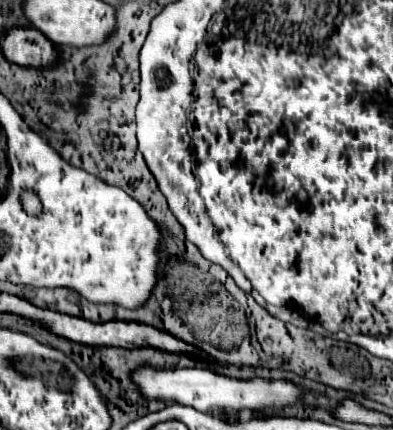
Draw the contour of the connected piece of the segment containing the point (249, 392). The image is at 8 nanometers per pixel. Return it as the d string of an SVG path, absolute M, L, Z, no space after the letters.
M140 366L140 370L134 374L134 382L142 390L146 398L152 400L174 400L184 406L192 406L200 412L210 412L216 408L224 408L228 412L240 412L240 410L260 410L266 406L284 406L298 400L298 388L290 382L276 380L266 382L262 378L254 380L236 380L228 376L220 376L206 368L186 368L186 370L152 370L148 366Z

